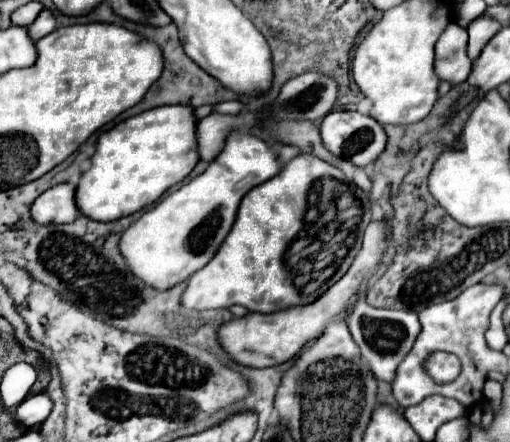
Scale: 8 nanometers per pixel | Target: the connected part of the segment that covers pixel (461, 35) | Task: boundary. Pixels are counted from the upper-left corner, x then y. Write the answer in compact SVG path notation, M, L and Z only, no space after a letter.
M448 24L442 36L436 42L436 58L434 58L434 72L442 82L452 86L462 84L472 70L472 64L466 56L468 46L468 32L458 24Z

